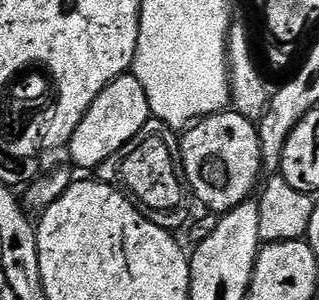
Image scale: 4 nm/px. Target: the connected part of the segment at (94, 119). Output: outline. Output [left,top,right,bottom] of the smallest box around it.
[68,74,151,169]

